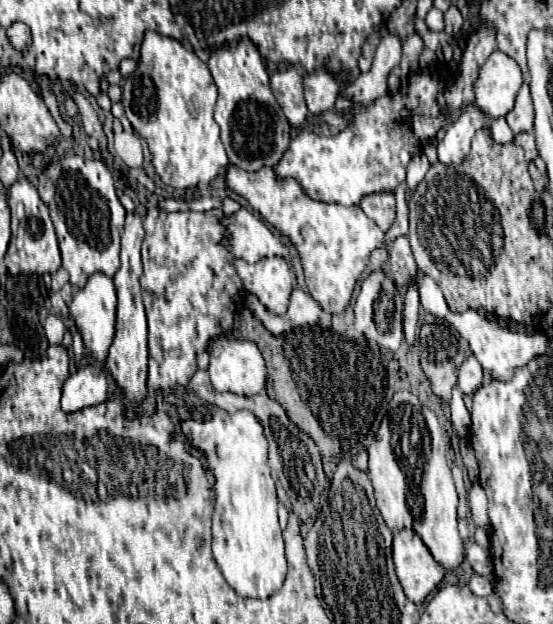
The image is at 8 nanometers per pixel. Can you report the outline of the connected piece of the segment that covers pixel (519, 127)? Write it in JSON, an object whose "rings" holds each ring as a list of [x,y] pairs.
{"rings":[[[524,83],[518,91],[514,109],[506,115],[506,121],[514,133],[522,131],[534,131],[534,105],[530,103],[530,89],[528,83]]]}

